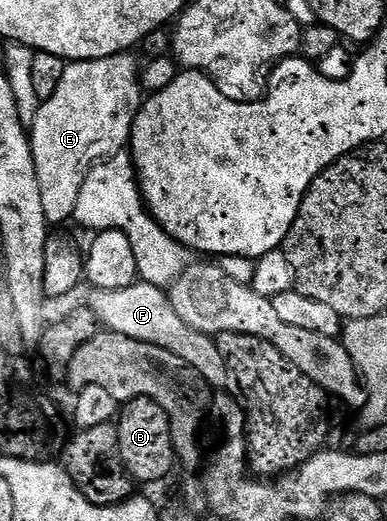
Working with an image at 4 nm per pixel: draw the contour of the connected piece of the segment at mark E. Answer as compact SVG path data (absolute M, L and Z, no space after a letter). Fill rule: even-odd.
M119 52L117 56L110 58L94 58L93 60L74 60L64 65L62 82L58 82L58 90L54 90L54 95L49 100L41 103L37 110L37 116L30 125L30 139L32 141L32 157L34 158L34 170L38 174L38 190L42 192L42 210L46 212L46 218L49 225L64 224L67 220L71 221L76 214L78 206L78 194L86 182L88 173L100 163L101 160L107 160L109 156L116 156L129 147L132 138L132 124L136 120L136 114L140 111L142 103L142 68L138 63L137 57L128 52Z

